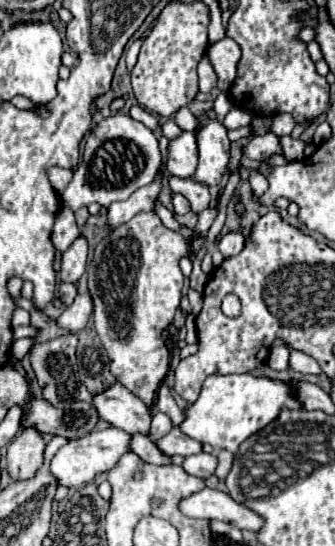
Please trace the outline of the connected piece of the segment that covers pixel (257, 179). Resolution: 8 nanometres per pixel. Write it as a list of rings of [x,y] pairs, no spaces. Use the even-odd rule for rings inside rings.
[[[256,169],[250,171],[248,181],[250,181],[250,185],[252,185],[252,191],[258,193],[258,195],[262,195],[262,193],[268,189],[268,181],[266,181],[266,177],[264,177],[260,171],[256,171]]]

